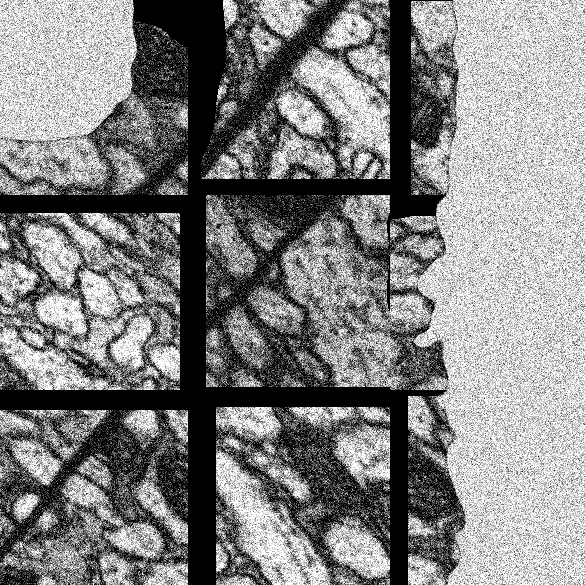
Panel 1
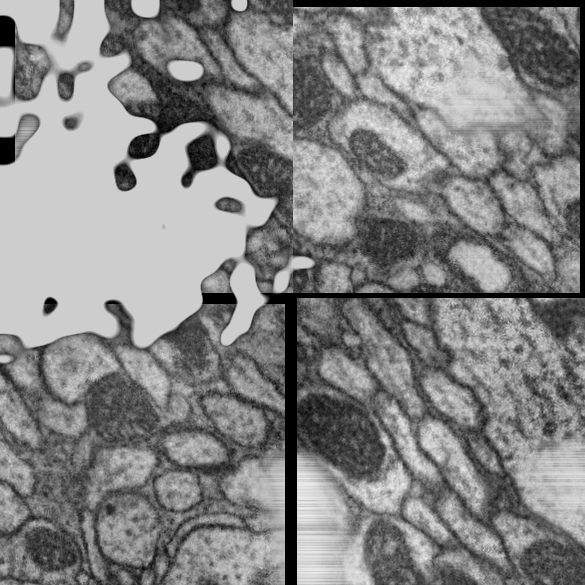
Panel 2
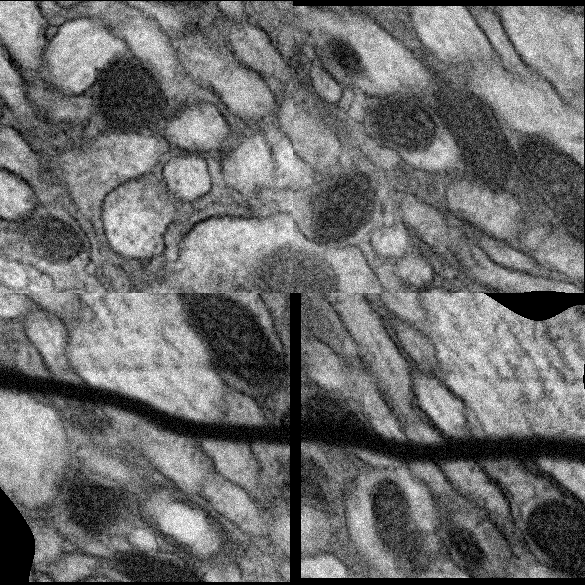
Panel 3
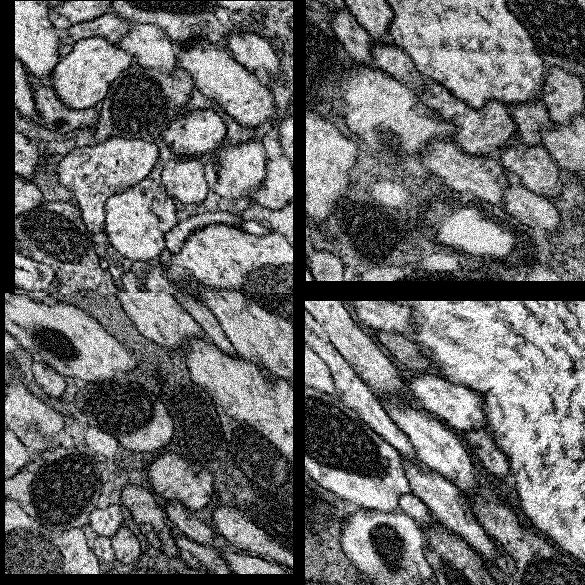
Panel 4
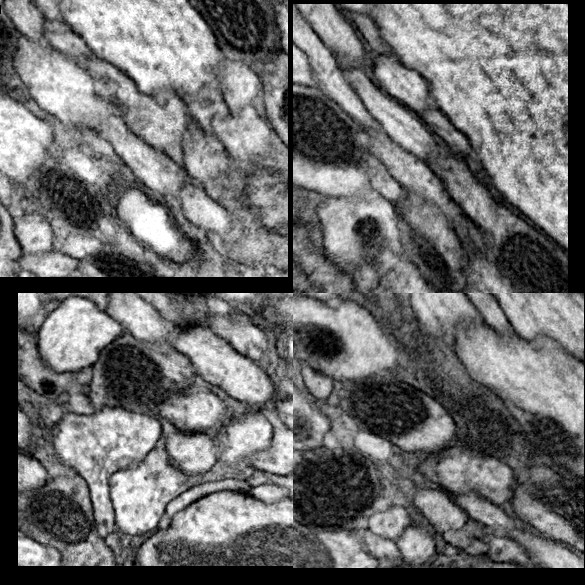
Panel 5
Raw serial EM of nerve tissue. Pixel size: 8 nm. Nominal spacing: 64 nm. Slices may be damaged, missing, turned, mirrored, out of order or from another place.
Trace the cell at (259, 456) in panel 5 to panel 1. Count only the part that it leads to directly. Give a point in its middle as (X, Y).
(96, 289)

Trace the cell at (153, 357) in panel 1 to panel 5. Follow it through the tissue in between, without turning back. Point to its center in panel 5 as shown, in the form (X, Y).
(392, 522)

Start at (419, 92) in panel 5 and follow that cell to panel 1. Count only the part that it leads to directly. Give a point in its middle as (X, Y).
(279, 313)

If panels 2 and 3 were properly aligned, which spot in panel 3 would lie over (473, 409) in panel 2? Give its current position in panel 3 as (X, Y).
(472, 428)

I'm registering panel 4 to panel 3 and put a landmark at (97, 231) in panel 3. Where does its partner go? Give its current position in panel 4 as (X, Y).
(102, 232)

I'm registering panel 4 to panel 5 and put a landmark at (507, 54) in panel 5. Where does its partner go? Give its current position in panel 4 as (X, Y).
(570, 371)

